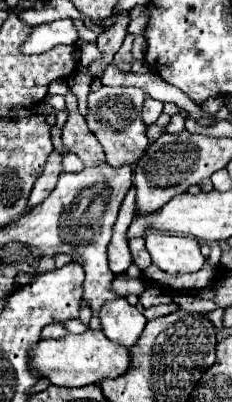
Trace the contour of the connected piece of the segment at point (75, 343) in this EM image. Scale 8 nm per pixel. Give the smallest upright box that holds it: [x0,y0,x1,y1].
[31,330,131,386]

